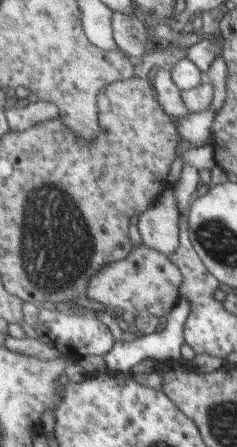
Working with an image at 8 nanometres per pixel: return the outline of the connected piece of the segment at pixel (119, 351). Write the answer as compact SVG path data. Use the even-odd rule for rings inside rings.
M181 297L181 304L177 304L177 312L169 312L162 320L165 322L161 332L155 332L140 336L133 340L119 340L114 342L113 346L102 356L109 372L117 373L127 371L131 366L137 364L143 358L150 358L155 361L179 361L179 348L184 343L183 327L184 321L190 309L190 301Z

